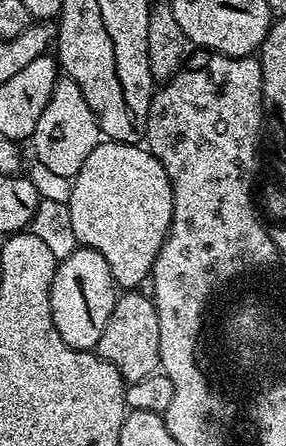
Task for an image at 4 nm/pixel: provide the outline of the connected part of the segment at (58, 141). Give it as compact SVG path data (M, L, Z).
M60 75L53 86L53 94L41 114L37 118L33 145L35 144L35 157L38 163L45 165L53 174L61 174L68 178L74 178L85 166L85 158L93 154L93 150L101 143L99 123L89 106L85 102L85 94L81 94L81 86L73 82L73 78Z

